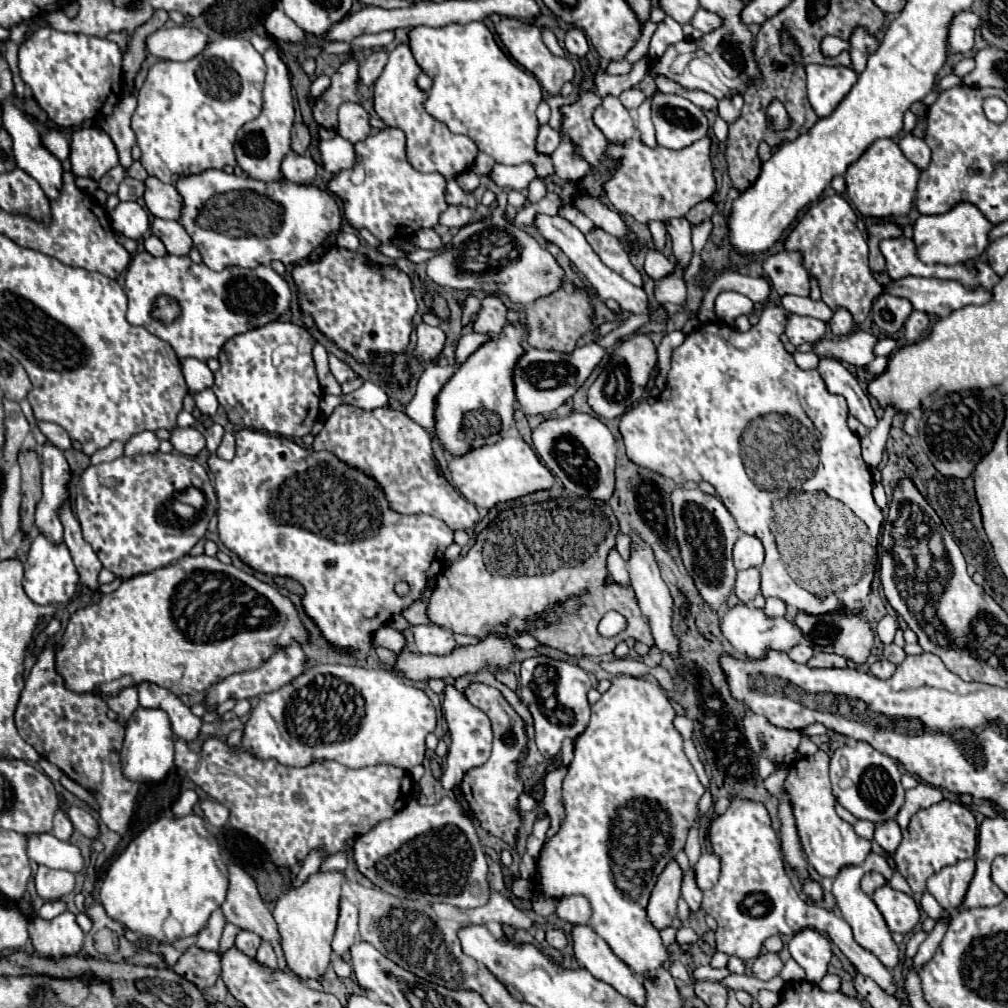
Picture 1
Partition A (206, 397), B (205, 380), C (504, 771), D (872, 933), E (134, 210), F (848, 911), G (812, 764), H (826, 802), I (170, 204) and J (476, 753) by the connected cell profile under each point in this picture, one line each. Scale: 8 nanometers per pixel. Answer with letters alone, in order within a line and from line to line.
A
B
C
D F
E
G H
I
J

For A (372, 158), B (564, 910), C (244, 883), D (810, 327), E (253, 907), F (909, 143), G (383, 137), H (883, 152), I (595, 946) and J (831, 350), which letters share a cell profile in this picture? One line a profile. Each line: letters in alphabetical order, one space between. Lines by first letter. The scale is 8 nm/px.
A G
B
C E
D
F
H
I
J

